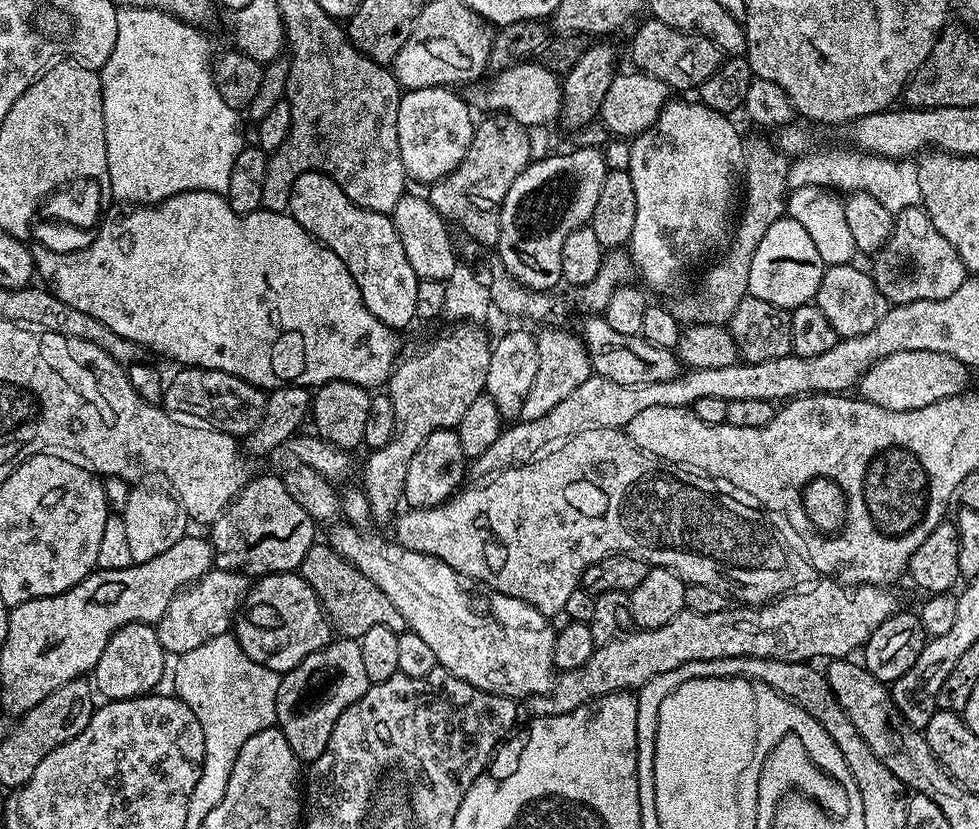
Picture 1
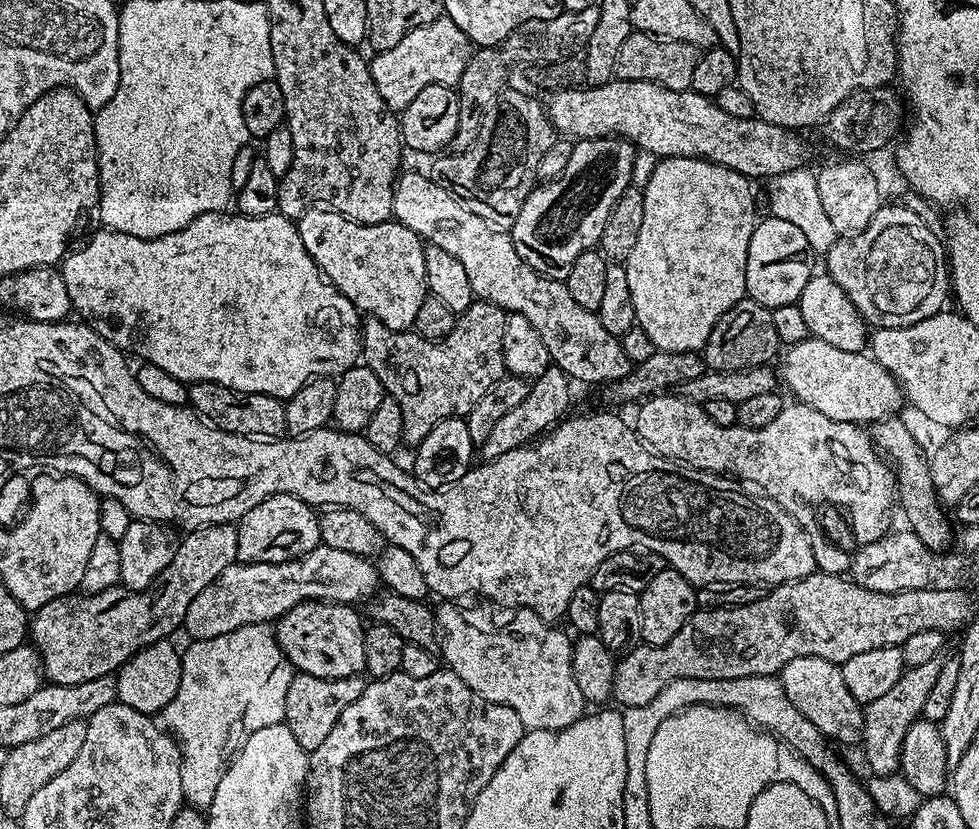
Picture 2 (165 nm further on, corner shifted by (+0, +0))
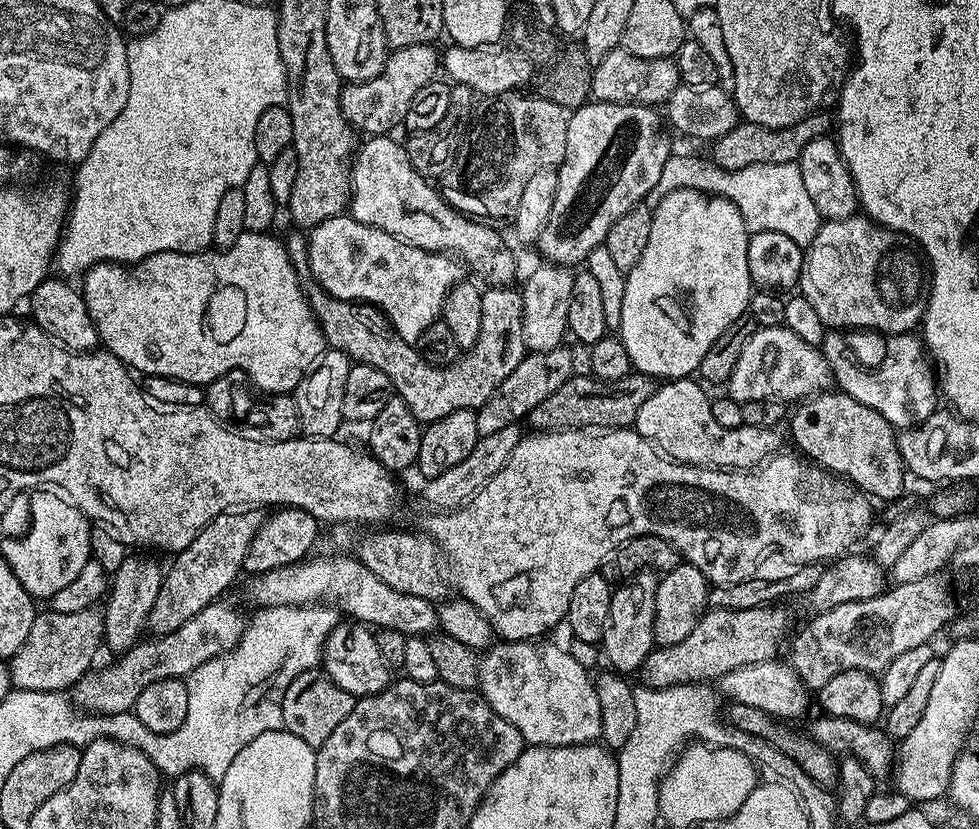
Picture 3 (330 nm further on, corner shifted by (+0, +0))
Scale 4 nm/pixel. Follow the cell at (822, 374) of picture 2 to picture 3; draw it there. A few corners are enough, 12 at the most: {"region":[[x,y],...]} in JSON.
{"region":[[785,326],[756,328],[726,385],[740,404],[796,402],[821,353]]}

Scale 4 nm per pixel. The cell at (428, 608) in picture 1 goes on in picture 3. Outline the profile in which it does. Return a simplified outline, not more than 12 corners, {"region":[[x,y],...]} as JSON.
{"region":[[500,642],[478,685],[525,745],[601,739],[593,677]]}

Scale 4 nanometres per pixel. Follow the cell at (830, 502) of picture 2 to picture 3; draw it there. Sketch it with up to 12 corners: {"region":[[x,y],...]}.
{"region":[[696,378],[653,387],[634,430],[682,464],[743,470],[762,428],[727,428]]}

